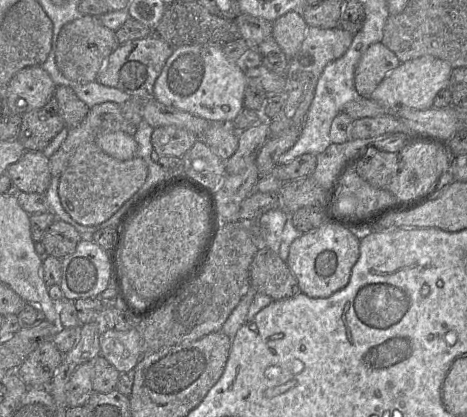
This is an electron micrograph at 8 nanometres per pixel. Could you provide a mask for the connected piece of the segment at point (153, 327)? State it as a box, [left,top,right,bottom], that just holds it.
[139,221,258,357]

